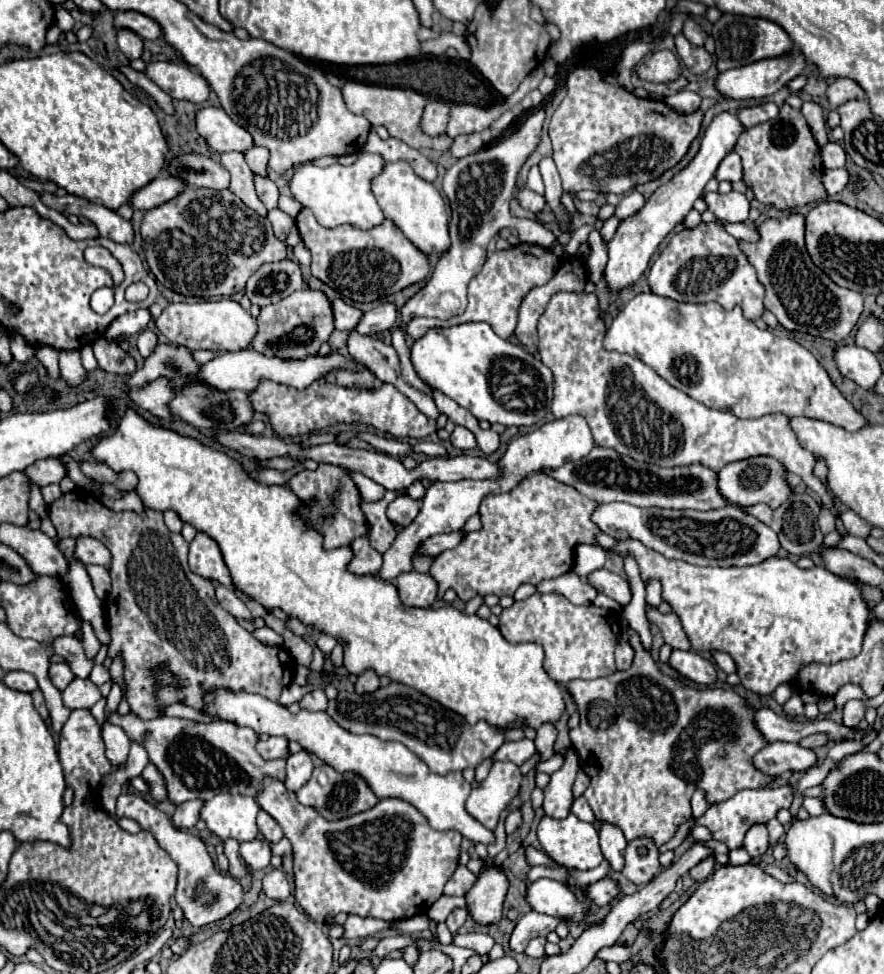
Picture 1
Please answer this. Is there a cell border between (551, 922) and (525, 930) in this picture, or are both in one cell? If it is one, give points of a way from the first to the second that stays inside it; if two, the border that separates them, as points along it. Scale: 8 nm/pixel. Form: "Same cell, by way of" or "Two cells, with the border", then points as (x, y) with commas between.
Same cell, by way of (538, 923)

